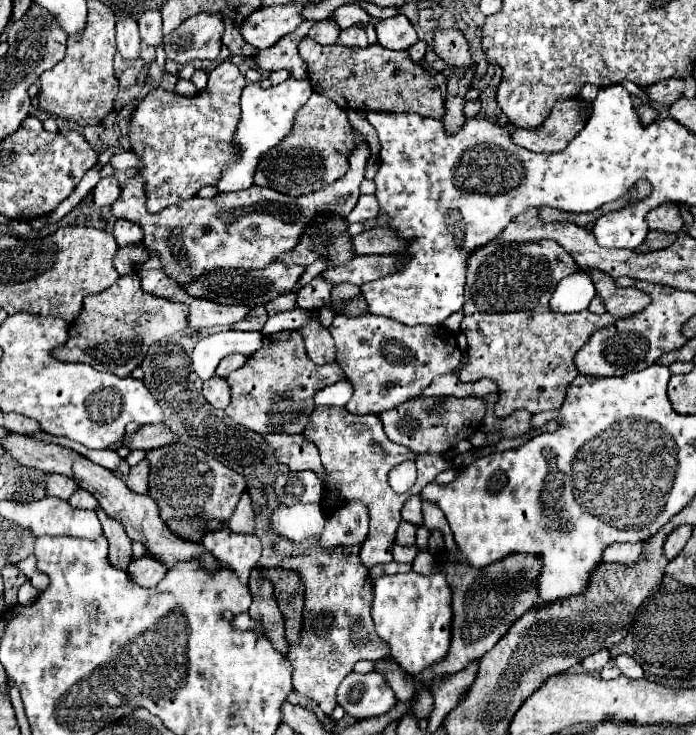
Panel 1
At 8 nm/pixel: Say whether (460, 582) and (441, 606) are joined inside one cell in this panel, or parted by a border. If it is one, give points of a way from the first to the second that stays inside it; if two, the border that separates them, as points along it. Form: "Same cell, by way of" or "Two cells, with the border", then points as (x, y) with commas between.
Two cells, with the border (432, 666), (447, 658), (452, 637), (453, 592), (447, 581), (446, 573), (441, 568)

